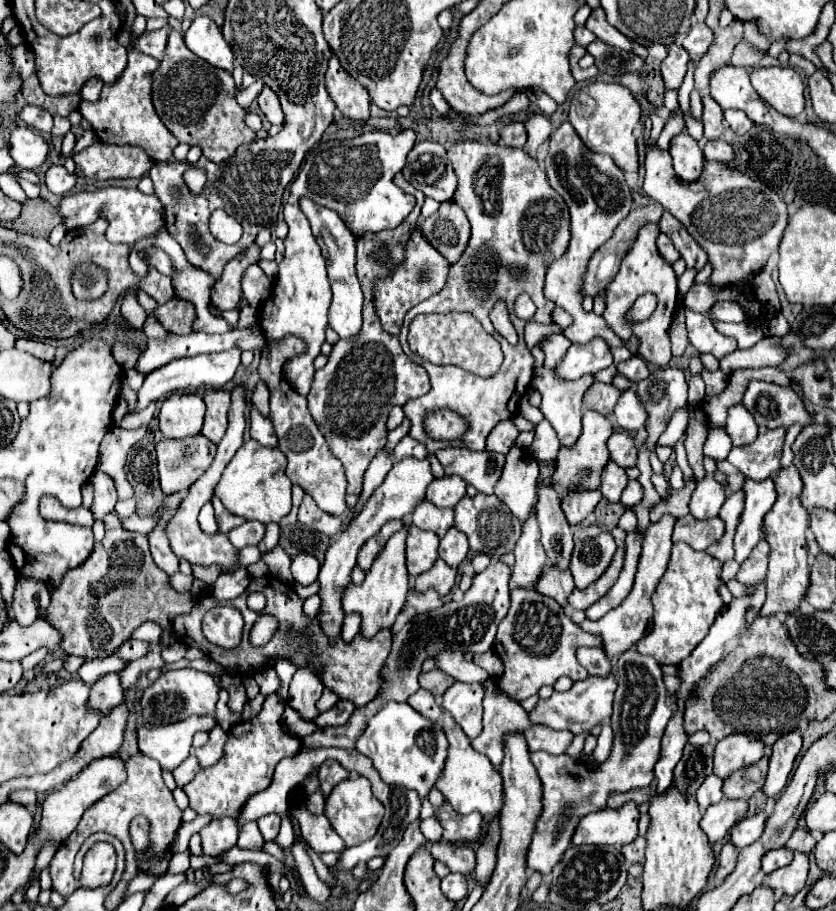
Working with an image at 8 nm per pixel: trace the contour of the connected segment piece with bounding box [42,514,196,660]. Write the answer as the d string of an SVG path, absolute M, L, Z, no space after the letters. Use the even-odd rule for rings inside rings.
M108 514L104 524L104 540L94 544L94 550L84 564L66 572L64 582L52 594L50 606L42 616L64 632L62 650L66 650L66 654L88 660L114 654L114 650L146 620L168 622L172 626L172 620L188 614L196 602L192 594L178 594L170 588L168 574L154 564L144 534L128 532L116 514ZM98 584L106 584L108 592L98 592Z

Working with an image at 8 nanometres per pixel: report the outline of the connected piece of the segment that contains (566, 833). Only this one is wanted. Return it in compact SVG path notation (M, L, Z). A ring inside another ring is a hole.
M634 648L624 652L616 662L618 690L614 696L612 730L614 742L606 762L590 766L568 754L552 756L548 752L530 752L530 760L544 784L544 812L528 848L528 868L550 874L562 854L570 848L578 822L590 814L604 810L608 798L616 792L628 792L654 780L654 764L660 756L660 740L672 708L666 704L666 686L660 664L650 656L640 656Z

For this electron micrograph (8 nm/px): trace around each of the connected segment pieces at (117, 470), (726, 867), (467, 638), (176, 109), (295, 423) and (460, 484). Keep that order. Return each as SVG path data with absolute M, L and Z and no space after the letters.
M112 428L102 444L100 444L100 464L98 468L110 476L116 484L118 490L118 500L126 500L134 496L134 488L130 486L124 464L126 464L126 452L136 444L142 436L146 434L146 428L140 430L122 430L122 428Z
M726 842L722 846L720 858L718 858L718 870L716 870L716 882L722 884L724 878L736 868L736 860L738 860L738 848L734 848L730 842Z
M494 560L484 572L476 574L472 578L472 586L470 590L464 594L462 604L458 604L458 608L450 608L450 602L444 604L438 610L426 612L426 614L416 614L400 632L394 634L392 640L392 650L384 662L384 668L380 670L380 680L382 680L382 688L378 690L378 694L374 696L374 700L370 700L364 708L354 710L354 714L348 720L348 728L342 728L342 736L328 736L328 730L320 730L312 736L306 736L302 740L304 746L316 748L316 746L338 746L338 748L354 748L356 740L360 738L360 734L364 732L364 728L368 726L368 720L390 700L396 702L406 702L420 686L418 686L418 676L422 672L422 664L424 660L436 658L440 652L446 650L460 650L464 652L472 652L472 654L482 654L492 650L494 640L496 640L496 628L502 622L502 618L506 616L508 608L510 608L510 592L508 592L508 578L510 578L510 568L506 564L502 564L500 560Z
M170 32L166 56L154 76L152 86L154 108L164 126L184 144L202 148L212 162L224 162L234 156L240 144L256 140L256 132L244 124L246 110L236 102L236 84L230 72L212 68L196 58L184 44L180 32Z
M284 336L276 344L272 340L266 340L266 346L264 346L262 358L260 358L260 366L258 366L258 374L260 374L260 380L270 390L270 420L272 420L276 436L280 440L278 448L288 458L286 476L290 478L292 484L300 486L306 494L310 494L324 512L334 514L334 516L342 516L348 510L344 468L342 468L340 460L336 460L330 454L322 432L318 430L312 414L308 412L306 396L300 396L294 390L294 386L288 382L288 378L284 376L284 364L292 356L298 356L306 350L308 350L306 342L298 336Z
M442 476L430 482L426 500L440 508L454 508L460 498L466 496L466 482L460 476Z

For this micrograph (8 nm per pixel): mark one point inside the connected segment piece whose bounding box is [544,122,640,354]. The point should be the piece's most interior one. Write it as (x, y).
(594, 188)

